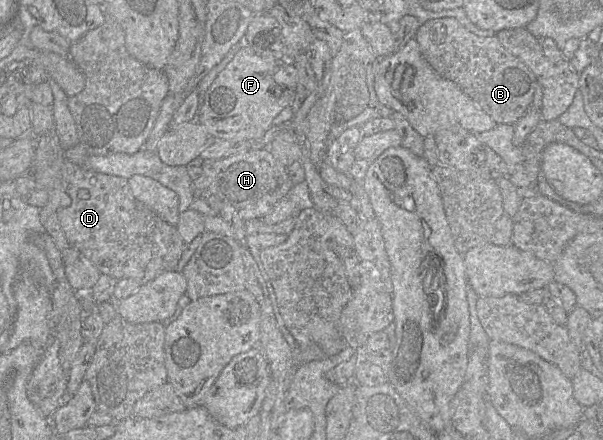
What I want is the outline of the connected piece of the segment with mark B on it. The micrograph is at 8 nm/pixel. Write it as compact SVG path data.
M443 17L421 24L414 38L422 56L435 72L458 85L497 124L515 125L530 108L537 77L503 47L496 35L477 36L455 18Z

